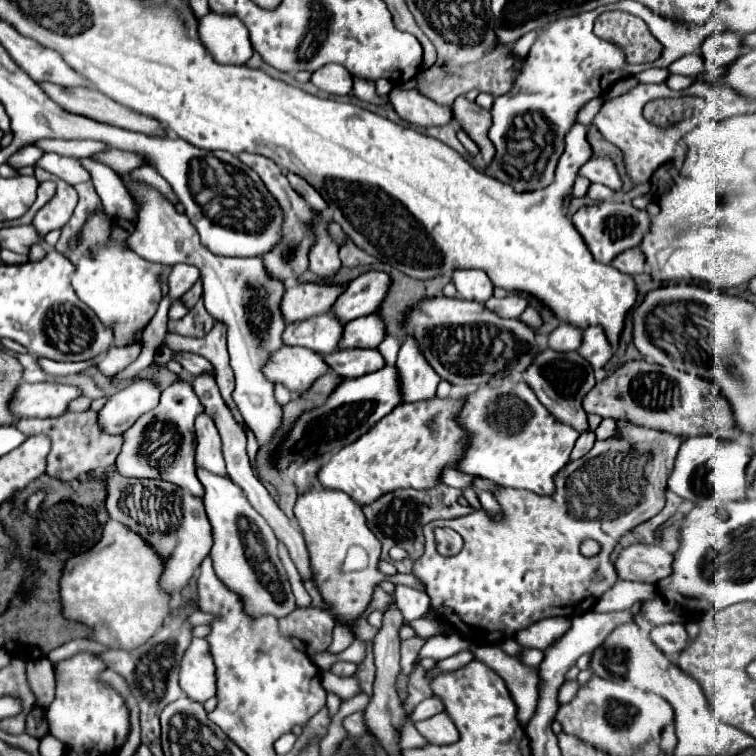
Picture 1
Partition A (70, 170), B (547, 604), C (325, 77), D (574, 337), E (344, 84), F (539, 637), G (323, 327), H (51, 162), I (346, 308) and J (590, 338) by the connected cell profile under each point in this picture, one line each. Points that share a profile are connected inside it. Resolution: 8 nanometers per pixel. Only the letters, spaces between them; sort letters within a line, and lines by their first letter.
A H
B
C E
D
F
G
I
J

